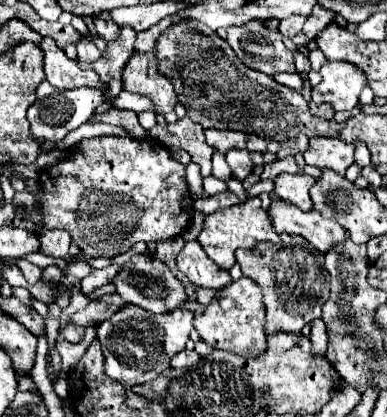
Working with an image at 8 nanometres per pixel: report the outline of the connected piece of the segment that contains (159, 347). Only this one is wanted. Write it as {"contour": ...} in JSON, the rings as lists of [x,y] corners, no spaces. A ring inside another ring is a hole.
{"contour":[[[125,304],[109,320],[97,326],[97,338],[105,354],[105,372],[109,378],[119,380],[127,390],[135,384],[143,384],[159,376],[169,368],[171,358],[185,350],[189,332],[193,330],[193,312],[173,310],[163,314],[153,314],[143,308]]]}

